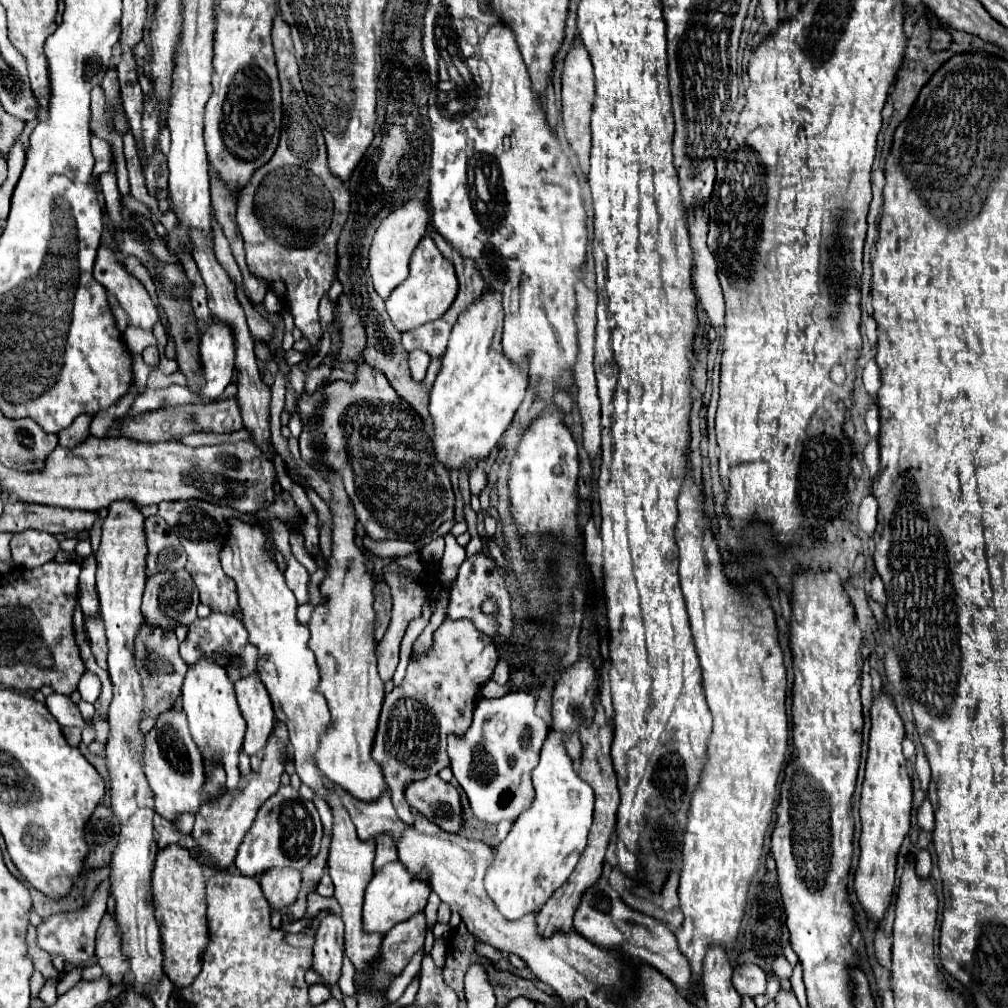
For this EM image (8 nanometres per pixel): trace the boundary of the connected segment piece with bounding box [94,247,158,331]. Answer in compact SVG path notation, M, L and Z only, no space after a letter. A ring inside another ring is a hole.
M106 247L98 249L94 279L106 291L116 295L120 307L128 313L128 325L140 327L144 331L154 331L154 325L158 323L158 311L148 291L124 269L120 259L110 259L110 251L106 251Z

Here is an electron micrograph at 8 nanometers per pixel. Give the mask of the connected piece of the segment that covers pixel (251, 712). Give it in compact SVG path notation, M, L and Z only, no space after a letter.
M252 675L250 679L240 679L236 683L236 699L242 717L248 723L244 737L244 753L254 755L266 747L266 741L274 729L272 703L258 675Z

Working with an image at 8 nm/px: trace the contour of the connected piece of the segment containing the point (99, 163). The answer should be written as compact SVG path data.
M92 137L92 153L94 153L94 159L96 159L96 167L94 167L94 183L98 179L98 175L110 167L110 147L104 139L98 139L98 137Z

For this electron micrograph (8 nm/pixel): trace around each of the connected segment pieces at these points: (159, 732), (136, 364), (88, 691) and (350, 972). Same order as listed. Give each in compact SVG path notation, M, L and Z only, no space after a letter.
M166 711L160 715L156 729L146 733L146 777L150 779L150 787L156 795L156 811L164 819L180 819L184 813L196 815L202 805L202 757L198 755L198 747L190 739L190 731L186 731L186 715Z
M132 353L132 371L134 371L134 383L138 387L144 387L146 385L146 379L148 379L148 373L155 367L148 367L140 355Z
M86 671L86 675L82 677L82 683L78 685L78 691L84 701L94 703L100 695L100 679L92 671Z
M343 957L342 973L339 979L339 987L345 996L354 996L356 988L354 985L355 969L352 962L346 957Z

